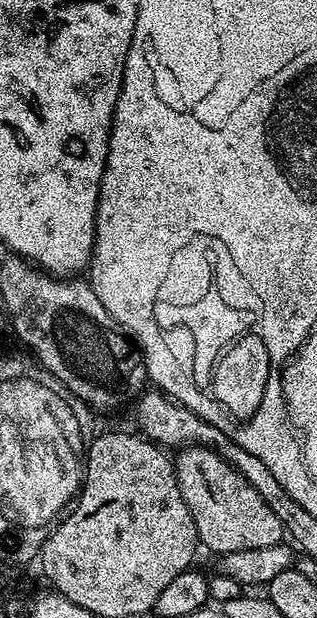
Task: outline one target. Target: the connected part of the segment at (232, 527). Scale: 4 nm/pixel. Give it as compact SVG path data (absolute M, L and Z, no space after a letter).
M184 447L177 452L174 459L174 472L180 485L180 493L184 497L184 505L188 505L188 513L192 513L192 521L196 521L196 533L199 544L210 551L215 551L218 557L237 553L246 549L261 549L275 546L283 542L284 532L276 513L268 509L264 497L248 485L248 481L227 459L221 459L209 447Z

